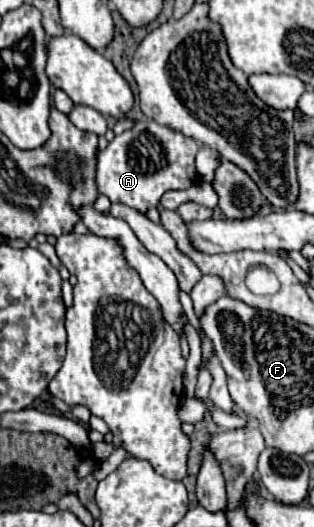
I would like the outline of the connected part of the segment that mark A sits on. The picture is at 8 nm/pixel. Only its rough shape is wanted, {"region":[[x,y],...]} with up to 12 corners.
{"region":[[151,119],[97,151],[95,183],[145,213],[197,179],[201,145]]}

